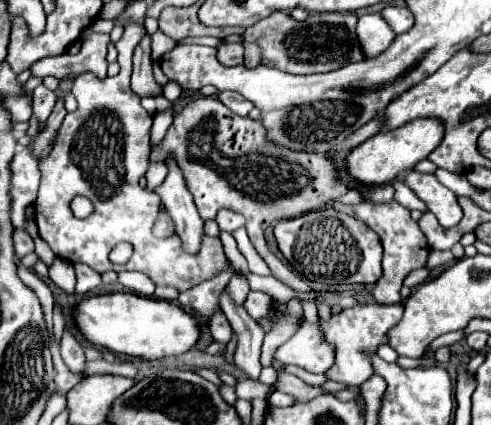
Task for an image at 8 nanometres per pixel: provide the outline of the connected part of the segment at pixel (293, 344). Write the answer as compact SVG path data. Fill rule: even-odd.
M301 301L304 310L304 324L300 330L274 352L274 360L282 364L296 364L308 372L324 374L334 360L334 348L324 340L320 328L318 310L315 304Z

